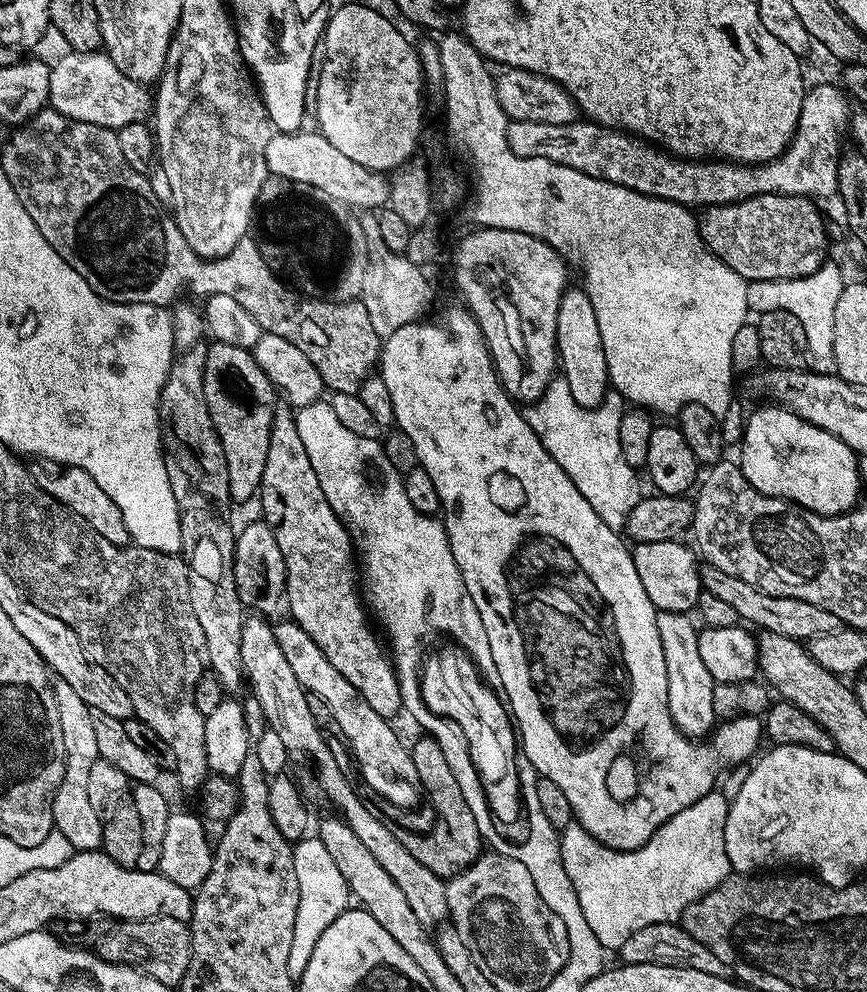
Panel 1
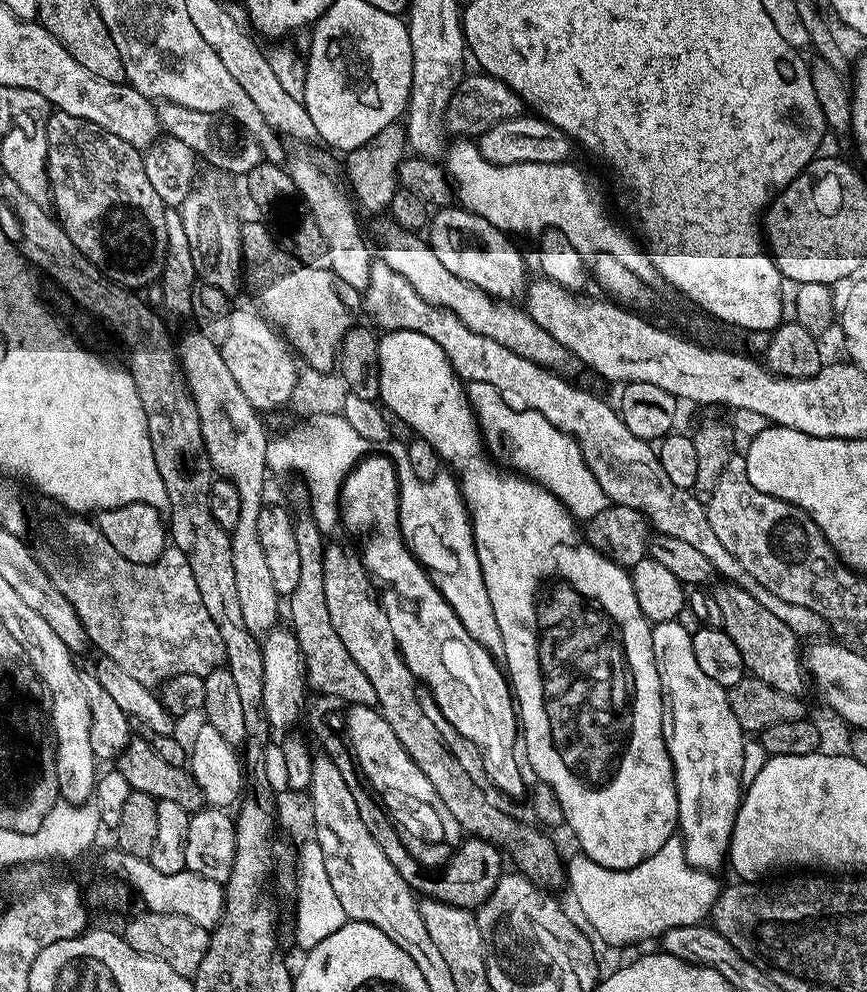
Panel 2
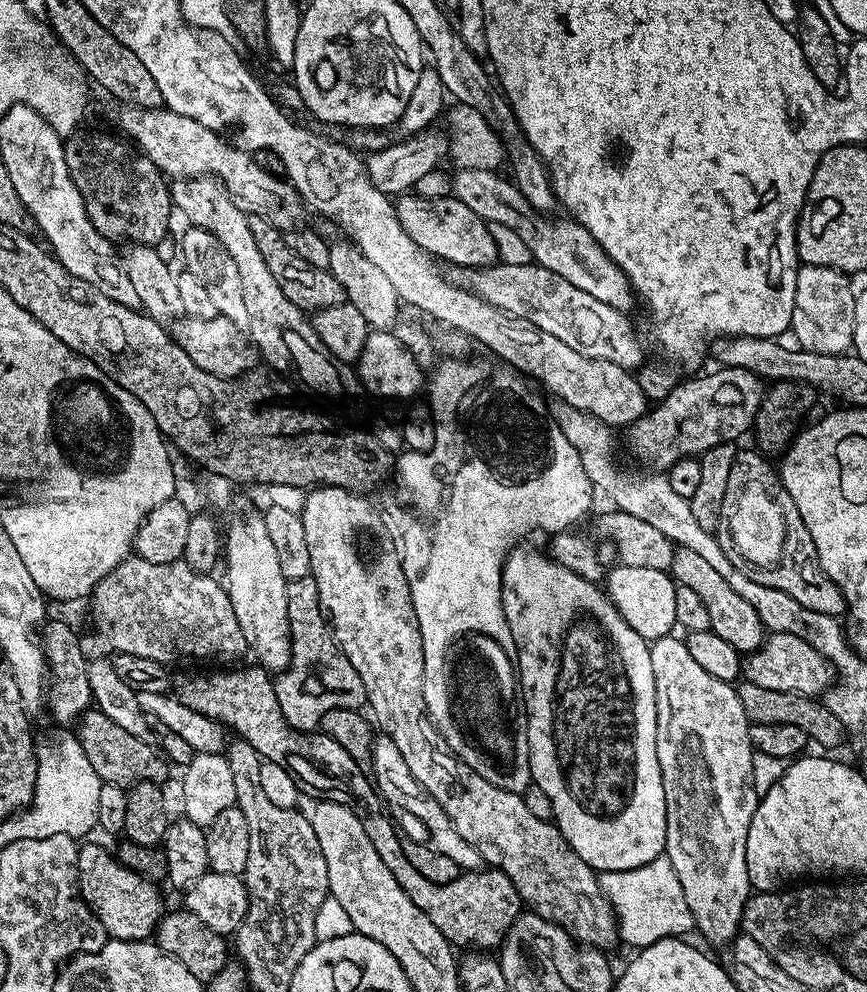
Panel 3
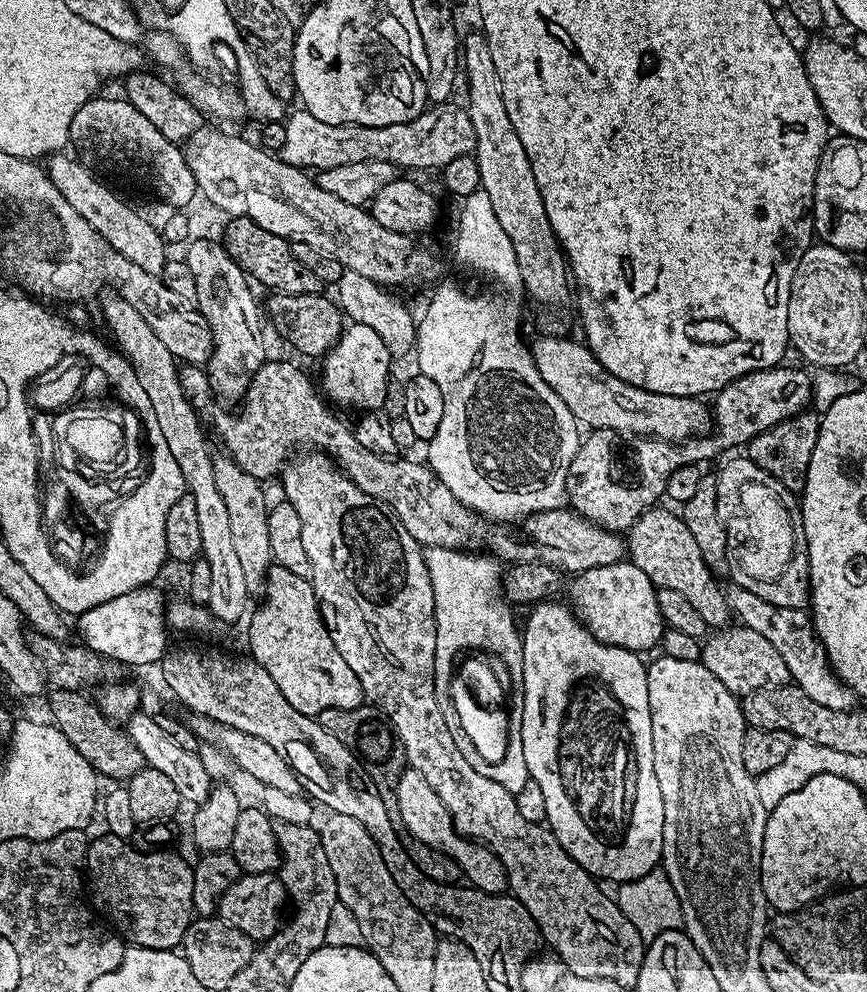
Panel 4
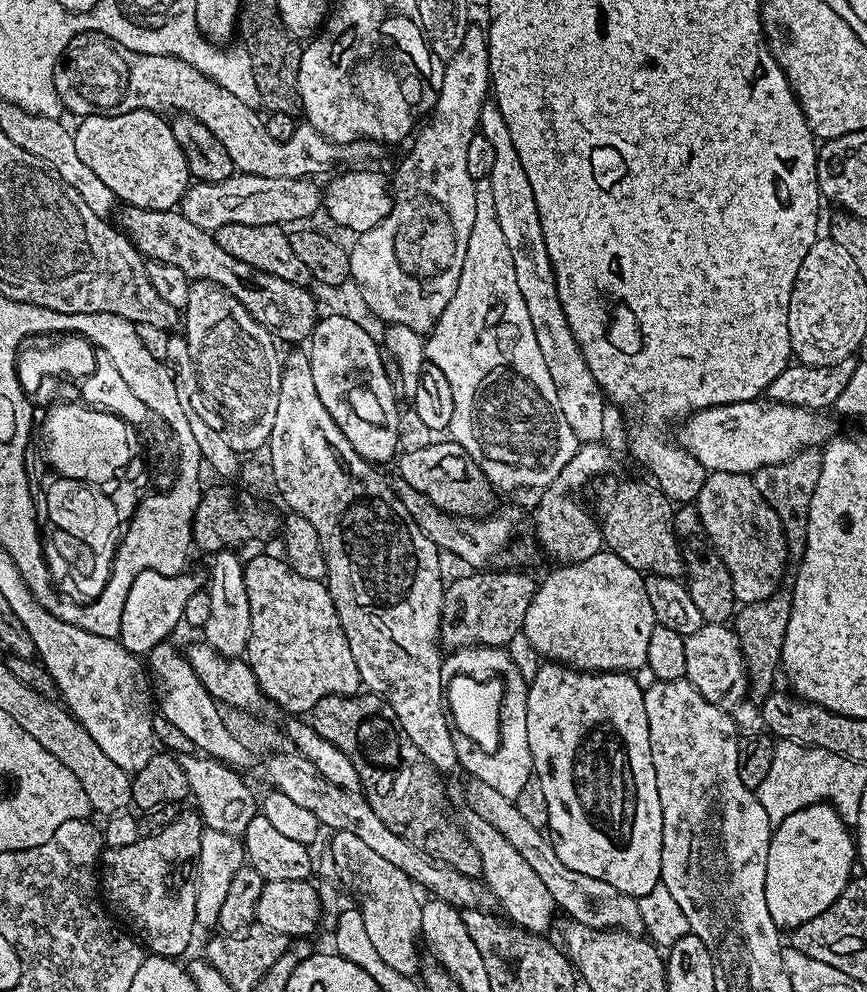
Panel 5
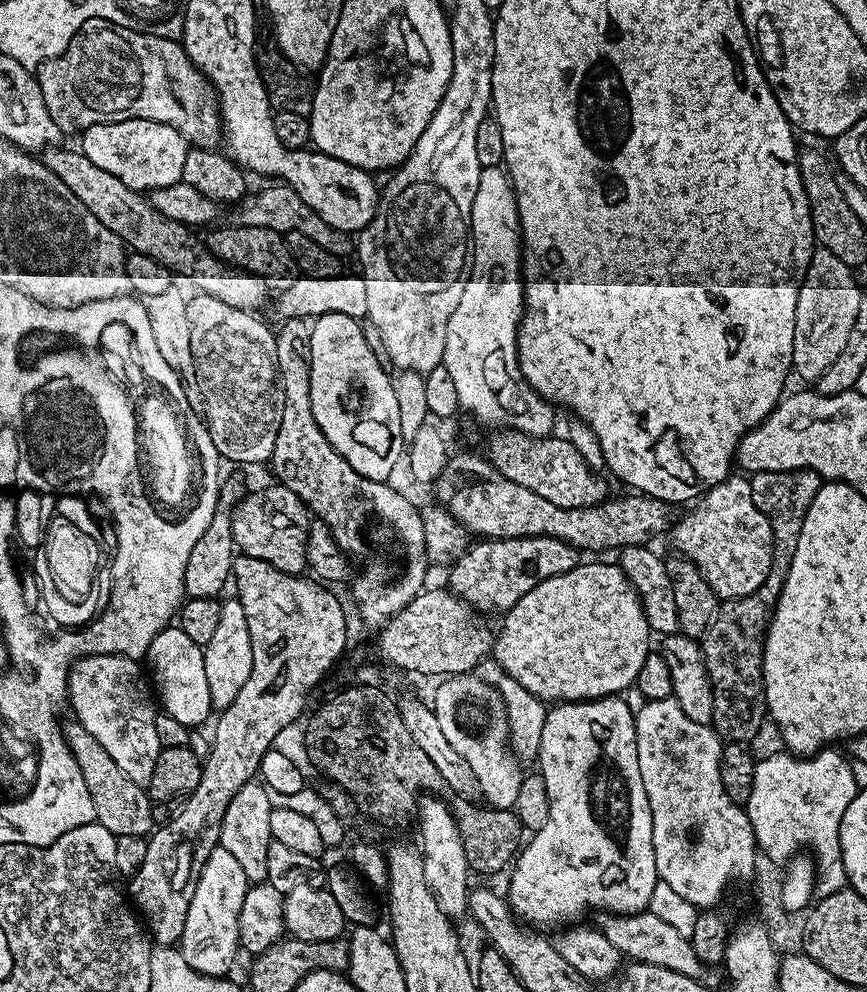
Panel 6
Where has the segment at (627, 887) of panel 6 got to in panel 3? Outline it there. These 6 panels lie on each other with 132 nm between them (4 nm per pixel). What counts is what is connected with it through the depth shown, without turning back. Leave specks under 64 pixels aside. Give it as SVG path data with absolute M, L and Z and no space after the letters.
M517 546L508 554L502 570L500 593L502 594L502 610L506 614L506 622L510 626L510 634L514 634L516 643L516 661L520 663L520 687L524 702L524 714L528 729L528 753L530 754L530 770L532 783L546 792L553 806L553 816L557 828L566 838L566 842L592 867L593 872L617 872L618 870L634 870L638 866L646 866L646 862L654 862L654 858L665 855L666 846L666 790L662 786L662 770L658 766L658 746L656 745L656 691L654 690L654 666L650 666L649 641L638 634L638 630L630 630L626 618L618 614L608 598L608 593L599 583L578 578L566 566L556 564L552 557L543 551L535 552L532 548Z

